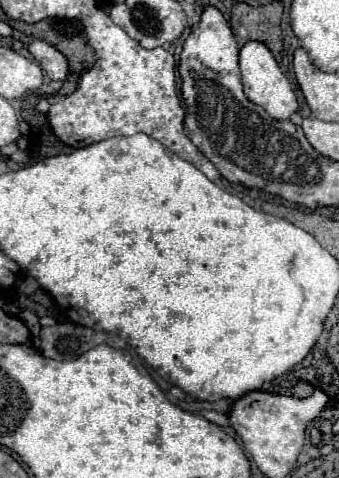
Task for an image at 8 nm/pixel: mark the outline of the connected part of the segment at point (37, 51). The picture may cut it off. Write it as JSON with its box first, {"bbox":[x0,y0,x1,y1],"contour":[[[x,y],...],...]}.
{"bbox":[29,40,67,80],"contour":[[[33,40],[31,46],[29,46],[29,52],[41,64],[43,72],[51,80],[65,80],[65,76],[67,76],[67,58],[57,48],[47,44],[45,40]]]}

